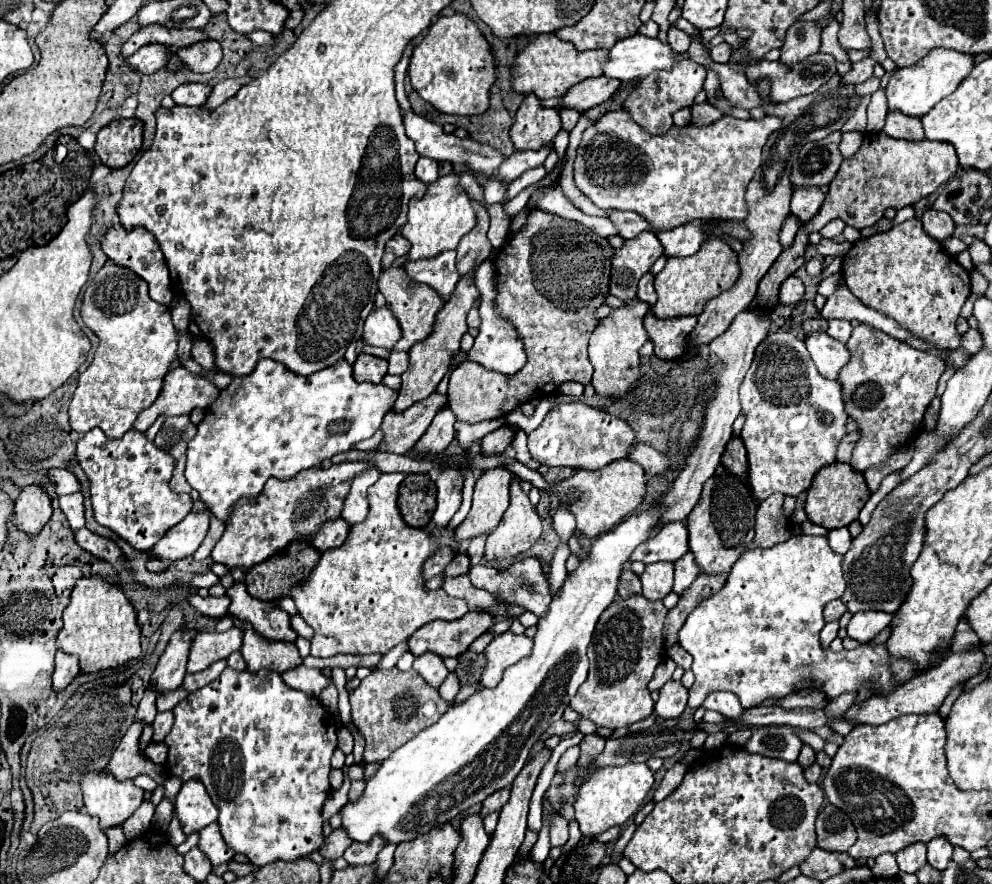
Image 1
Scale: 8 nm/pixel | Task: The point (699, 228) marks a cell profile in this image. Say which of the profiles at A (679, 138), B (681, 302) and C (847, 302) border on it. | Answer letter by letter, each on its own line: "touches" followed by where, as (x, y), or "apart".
A: touches (690, 222)
B: touches (694, 253)
C: apart

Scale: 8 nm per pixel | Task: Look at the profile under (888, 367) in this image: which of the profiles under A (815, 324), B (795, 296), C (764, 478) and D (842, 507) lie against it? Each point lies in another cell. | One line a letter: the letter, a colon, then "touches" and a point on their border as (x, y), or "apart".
A: apart
B: apart
C: touches (842, 399)
D: touches (855, 469)

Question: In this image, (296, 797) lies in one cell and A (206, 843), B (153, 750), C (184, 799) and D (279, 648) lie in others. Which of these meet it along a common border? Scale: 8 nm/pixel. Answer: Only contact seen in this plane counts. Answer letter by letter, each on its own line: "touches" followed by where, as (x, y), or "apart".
A: touches (223, 838)
B: touches (167, 752)
C: touches (207, 793)
D: touches (263, 669)

